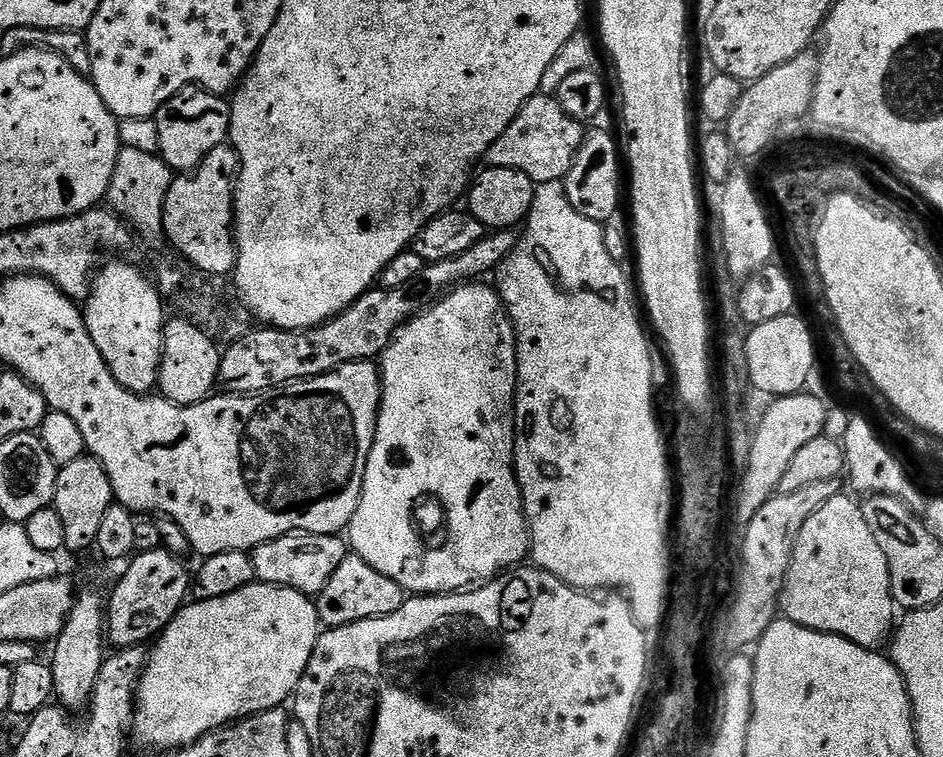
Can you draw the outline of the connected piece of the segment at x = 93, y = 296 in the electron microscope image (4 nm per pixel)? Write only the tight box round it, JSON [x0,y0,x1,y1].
[83,264,165,394]

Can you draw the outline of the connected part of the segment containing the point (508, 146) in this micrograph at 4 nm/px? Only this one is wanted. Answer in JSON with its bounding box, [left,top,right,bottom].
[486,94,585,185]

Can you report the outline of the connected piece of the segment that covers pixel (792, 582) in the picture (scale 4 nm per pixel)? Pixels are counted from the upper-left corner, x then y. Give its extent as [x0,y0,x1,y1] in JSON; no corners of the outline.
[782,494,898,649]

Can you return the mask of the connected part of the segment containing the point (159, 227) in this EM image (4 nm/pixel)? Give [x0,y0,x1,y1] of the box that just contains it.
[107,147,173,245]

